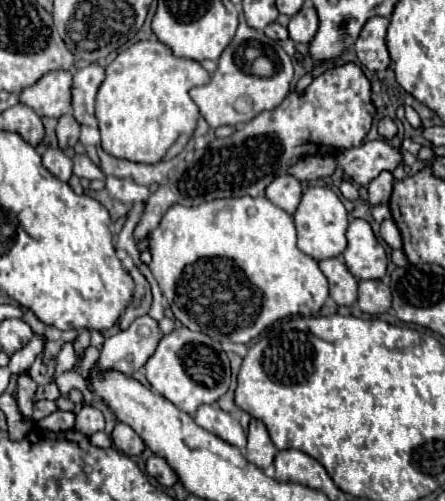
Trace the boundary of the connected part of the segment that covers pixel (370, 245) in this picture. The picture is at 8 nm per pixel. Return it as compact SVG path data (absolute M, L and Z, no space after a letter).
M354 219L346 237L348 247L342 257L352 275L356 275L356 279L382 279L386 275L388 257L372 233L370 223L364 219Z

